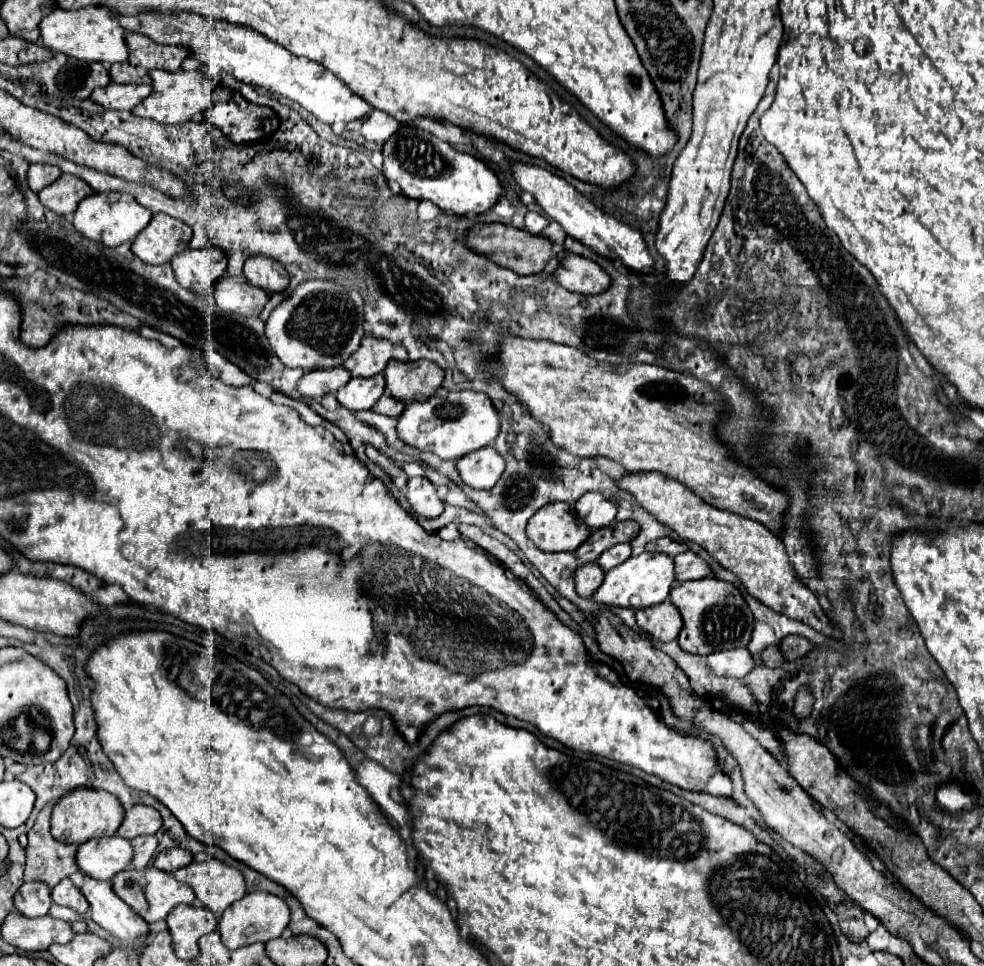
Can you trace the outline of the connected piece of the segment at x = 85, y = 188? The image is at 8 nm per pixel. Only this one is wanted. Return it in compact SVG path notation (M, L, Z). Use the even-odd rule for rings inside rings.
M62 174L54 184L38 192L38 198L54 214L70 216L76 212L76 206L80 204L80 200L84 200L90 194L92 194L92 188L84 180L70 174Z

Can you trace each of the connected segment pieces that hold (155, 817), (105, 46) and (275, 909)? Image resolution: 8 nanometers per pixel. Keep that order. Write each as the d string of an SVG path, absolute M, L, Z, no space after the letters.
M136 804L132 806L126 816L124 816L124 822L120 824L118 828L118 836L122 838L136 838L136 836L144 836L144 834L156 834L156 830L162 826L162 820L160 820L160 814L150 808L150 806L144 806L144 804Z
M88 6L82 10L62 10L56 8L48 18L40 22L42 44L52 52L62 52L70 58L84 62L124 62L128 58L128 48L124 42L124 30L110 16L106 6Z
M250 892L236 904L232 904L218 922L218 932L222 936L222 944L228 950L236 950L242 946L250 946L254 942L268 942L282 934L282 930L288 926L290 912L282 898L270 894L270 892Z

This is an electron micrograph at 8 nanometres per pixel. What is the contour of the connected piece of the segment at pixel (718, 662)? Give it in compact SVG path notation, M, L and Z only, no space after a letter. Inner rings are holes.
M746 648L712 652L706 656L706 662L716 676L728 678L744 678L754 668L754 660Z

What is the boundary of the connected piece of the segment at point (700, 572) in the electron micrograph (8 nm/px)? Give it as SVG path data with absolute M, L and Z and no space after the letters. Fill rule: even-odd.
M692 550L688 552L682 552L674 558L674 584L684 584L688 580L698 580L698 578L704 578L710 574L710 568L708 564L696 556Z

